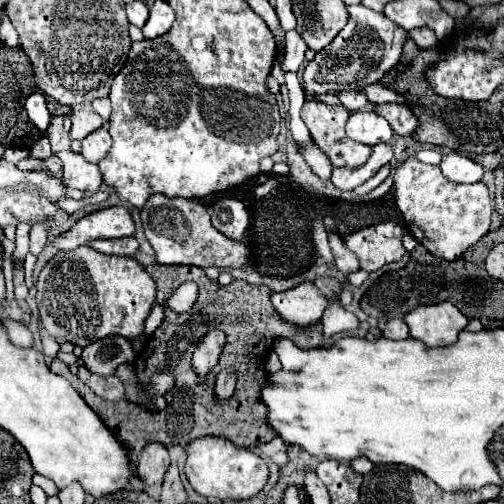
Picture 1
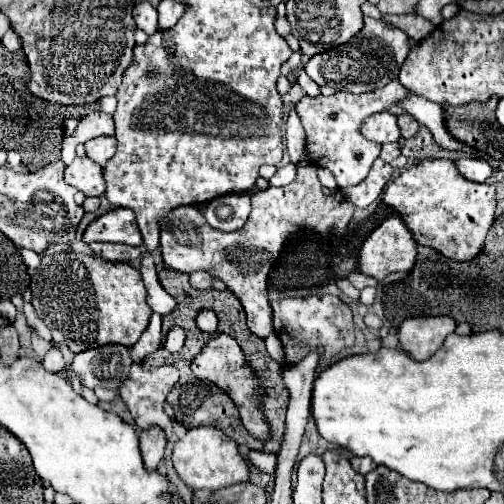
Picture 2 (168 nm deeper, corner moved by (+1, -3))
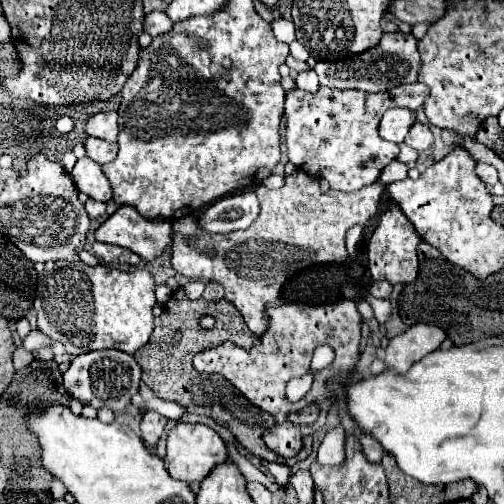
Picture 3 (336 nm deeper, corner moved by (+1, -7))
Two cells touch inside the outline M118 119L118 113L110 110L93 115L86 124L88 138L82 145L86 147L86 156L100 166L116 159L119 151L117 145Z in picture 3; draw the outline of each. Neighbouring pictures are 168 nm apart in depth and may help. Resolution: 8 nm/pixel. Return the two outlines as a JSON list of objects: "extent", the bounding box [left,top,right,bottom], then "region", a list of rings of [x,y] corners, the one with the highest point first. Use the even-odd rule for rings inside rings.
[{"extent":[86,110,119,142],"region":[[[110,110],[106,112],[99,112],[86,124],[86,134],[89,137],[97,137],[104,141],[117,142],[117,135],[119,134],[118,113]]]},{"extent":[82,136,119,166],"region":[[[88,136],[82,145],[86,147],[86,156],[96,161],[100,166],[108,164],[116,159],[119,151],[117,142],[104,141],[97,137]]]}]

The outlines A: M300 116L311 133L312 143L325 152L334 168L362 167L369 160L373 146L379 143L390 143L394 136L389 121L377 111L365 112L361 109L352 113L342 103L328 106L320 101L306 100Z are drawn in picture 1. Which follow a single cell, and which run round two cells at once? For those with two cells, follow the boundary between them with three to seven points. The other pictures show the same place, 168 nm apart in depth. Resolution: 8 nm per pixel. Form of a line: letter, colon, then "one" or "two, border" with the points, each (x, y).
A: two, border (352, 113), (346, 121), (346, 134), (352, 139), (372, 146)

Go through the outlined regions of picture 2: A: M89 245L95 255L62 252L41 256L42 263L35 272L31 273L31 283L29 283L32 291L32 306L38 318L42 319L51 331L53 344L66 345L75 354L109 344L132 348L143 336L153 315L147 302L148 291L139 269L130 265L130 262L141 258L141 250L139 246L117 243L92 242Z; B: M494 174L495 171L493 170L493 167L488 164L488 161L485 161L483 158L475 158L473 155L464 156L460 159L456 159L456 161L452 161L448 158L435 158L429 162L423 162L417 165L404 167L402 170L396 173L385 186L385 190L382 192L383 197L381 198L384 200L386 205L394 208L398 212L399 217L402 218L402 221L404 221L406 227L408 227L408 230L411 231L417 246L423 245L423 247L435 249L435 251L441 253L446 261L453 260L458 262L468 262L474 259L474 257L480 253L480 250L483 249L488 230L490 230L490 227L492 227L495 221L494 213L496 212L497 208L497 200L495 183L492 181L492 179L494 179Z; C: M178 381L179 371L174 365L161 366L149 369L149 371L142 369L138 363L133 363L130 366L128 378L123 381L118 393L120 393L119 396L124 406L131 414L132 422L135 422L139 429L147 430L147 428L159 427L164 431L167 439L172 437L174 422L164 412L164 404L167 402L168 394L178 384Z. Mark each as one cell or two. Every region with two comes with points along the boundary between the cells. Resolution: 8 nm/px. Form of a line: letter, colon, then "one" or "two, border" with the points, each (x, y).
A: two, border (94, 255), (107, 260), (120, 260), (129, 263)
B: two, border (453, 161), (455, 168), (469, 180), (478, 182), (491, 181)
C: one

